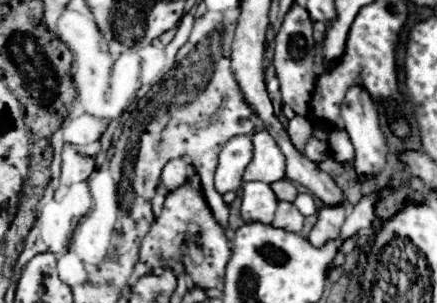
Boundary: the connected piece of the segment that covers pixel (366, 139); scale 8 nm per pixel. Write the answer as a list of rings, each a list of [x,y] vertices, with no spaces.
[[[353,85],[343,103],[341,103],[341,117],[345,121],[345,129],[351,135],[351,143],[355,147],[355,167],[359,177],[371,177],[377,175],[383,167],[385,167],[385,155],[387,155],[387,145],[385,145],[385,137],[379,129],[379,117],[377,117],[377,107],[373,97],[367,93],[367,89],[363,85]]]

